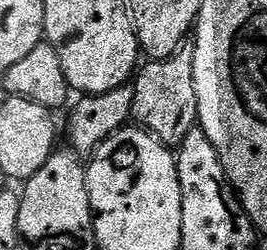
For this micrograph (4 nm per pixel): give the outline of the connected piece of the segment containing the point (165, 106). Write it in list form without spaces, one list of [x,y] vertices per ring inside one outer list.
[[[184,44],[169,58],[144,63],[133,80],[131,120],[172,150],[185,142],[189,130],[196,128],[199,122],[197,86],[193,78],[194,61],[194,47]]]

